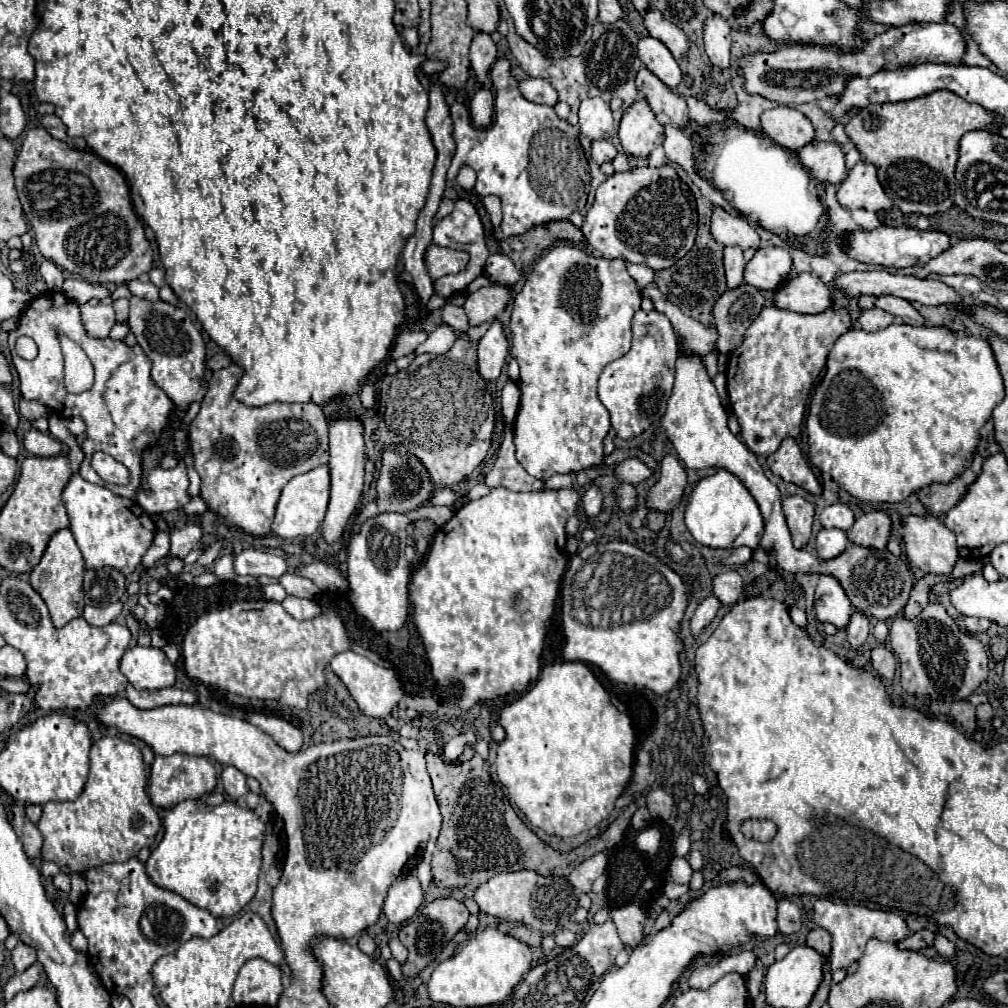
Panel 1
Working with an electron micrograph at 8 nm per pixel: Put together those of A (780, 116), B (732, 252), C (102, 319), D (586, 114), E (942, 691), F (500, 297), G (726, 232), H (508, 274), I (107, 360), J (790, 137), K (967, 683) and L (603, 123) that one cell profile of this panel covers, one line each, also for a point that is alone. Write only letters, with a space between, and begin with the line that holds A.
A J
B
C
D L
E K
F
G
H
I

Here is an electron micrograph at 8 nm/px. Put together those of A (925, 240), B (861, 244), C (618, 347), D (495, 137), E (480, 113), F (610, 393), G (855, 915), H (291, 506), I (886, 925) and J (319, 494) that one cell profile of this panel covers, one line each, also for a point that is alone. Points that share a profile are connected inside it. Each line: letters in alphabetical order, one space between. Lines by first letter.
A B
C
D
E
F
G I
H J

